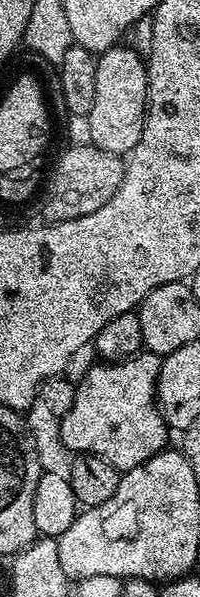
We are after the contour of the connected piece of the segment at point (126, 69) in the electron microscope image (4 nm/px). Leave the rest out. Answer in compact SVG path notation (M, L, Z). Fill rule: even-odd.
M116 45L96 56L95 105L87 117L88 142L112 155L128 156L143 137L145 113L149 106L149 68L129 47Z

